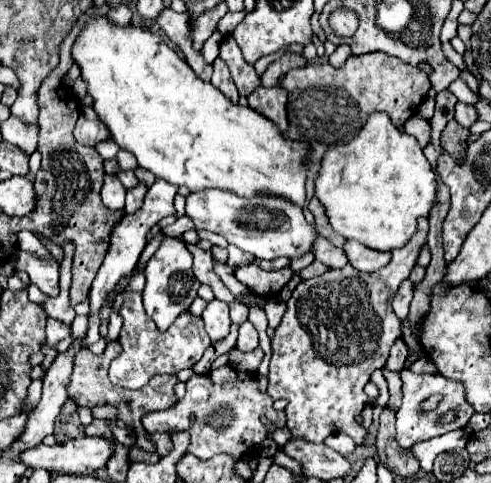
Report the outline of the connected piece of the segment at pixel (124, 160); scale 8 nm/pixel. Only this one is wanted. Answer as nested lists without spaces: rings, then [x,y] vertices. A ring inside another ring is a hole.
[[[120,149],[116,159],[118,159],[118,165],[120,165],[120,169],[130,169],[130,171],[134,171],[134,169],[138,167],[138,163],[136,163],[136,157],[134,157],[130,151],[126,151],[126,149]]]

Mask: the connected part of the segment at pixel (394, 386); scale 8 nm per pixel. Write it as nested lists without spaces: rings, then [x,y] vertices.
[[[384,369],[384,375],[386,375],[386,381],[388,381],[388,389],[390,389],[390,401],[388,401],[388,405],[400,407],[400,403],[402,403],[400,375],[398,373],[392,373],[392,371],[386,371],[386,369]]]

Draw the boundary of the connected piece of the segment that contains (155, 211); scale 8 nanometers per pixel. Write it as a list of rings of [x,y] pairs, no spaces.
[[[156,179],[154,185],[148,189],[142,207],[140,207],[136,213],[132,213],[132,215],[126,213],[126,215],[122,217],[122,221],[114,227],[112,237],[110,237],[110,247],[108,247],[106,259],[104,259],[104,263],[102,263],[102,267],[100,267],[100,271],[98,271],[98,275],[96,275],[96,279],[94,279],[94,283],[92,283],[92,289],[90,289],[88,331],[86,331],[84,337],[74,339],[68,351],[58,353],[54,361],[74,361],[74,357],[76,357],[76,353],[78,353],[80,349],[90,347],[92,343],[96,343],[96,341],[100,339],[100,323],[102,323],[100,311],[102,311],[104,303],[108,301],[108,295],[112,295],[112,291],[116,289],[116,285],[120,283],[120,279],[132,275],[132,271],[136,269],[136,263],[138,263],[138,259],[140,259],[140,253],[142,253],[144,247],[146,247],[146,235],[150,233],[150,229],[152,229],[162,217],[168,217],[168,215],[176,213],[176,211],[174,211],[174,205],[172,205],[176,193],[178,193],[178,187],[176,187],[176,185],[170,185],[170,183],[164,181],[164,179]]]

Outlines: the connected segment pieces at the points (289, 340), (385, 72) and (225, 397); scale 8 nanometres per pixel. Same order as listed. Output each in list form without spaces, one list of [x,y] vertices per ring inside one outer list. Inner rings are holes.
[[[420,219],[420,227],[406,243],[406,247],[392,251],[392,261],[382,271],[374,273],[360,273],[352,265],[342,269],[330,269],[318,277],[302,281],[294,291],[292,297],[286,303],[286,313],[276,327],[276,335],[272,339],[272,361],[268,371],[268,395],[272,399],[286,399],[286,417],[288,427],[292,431],[292,437],[304,437],[312,443],[322,443],[332,433],[346,433],[354,439],[356,445],[362,445],[366,441],[368,429],[364,429],[356,417],[360,415],[366,401],[370,401],[364,393],[364,385],[370,381],[372,371],[382,369],[388,357],[388,351],[392,343],[402,335],[400,333],[400,319],[386,319],[392,295],[396,293],[398,285],[408,279],[420,247],[426,243],[428,233],[428,219]],[[360,281],[364,281],[364,297],[360,297]],[[362,303],[368,303],[368,307],[374,309],[374,313],[362,313]]]
[[[376,51],[358,57],[352,55],[342,69],[334,69],[330,63],[316,63],[306,65],[300,71],[290,71],[282,79],[282,87],[290,95],[288,97],[290,129],[286,135],[290,139],[310,143],[314,151],[306,180],[306,203],[303,207],[305,218],[314,219],[307,206],[314,195],[314,175],[320,171],[324,153],[332,147],[344,145],[350,139],[354,139],[358,131],[364,127],[366,119],[376,111],[388,113],[392,123],[398,129],[402,129],[406,119],[412,117],[418,111],[420,103],[426,99],[430,91],[430,79],[416,67]]]
[[[230,365],[210,371],[208,375],[194,375],[186,381],[186,395],[178,401],[176,407],[166,411],[146,413],[142,425],[149,433],[190,431],[188,451],[200,459],[210,459],[218,453],[238,455],[238,459],[248,453],[258,443],[252,443],[252,437],[268,437],[270,433],[262,425],[260,417],[268,417],[274,425],[282,427],[286,423],[284,411],[272,407],[272,399],[266,393],[260,393],[252,385],[252,373],[240,373]],[[196,415],[196,421],[190,425],[188,417]]]

